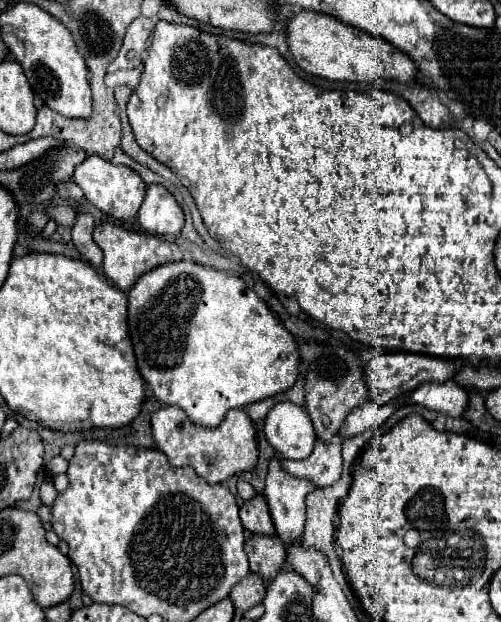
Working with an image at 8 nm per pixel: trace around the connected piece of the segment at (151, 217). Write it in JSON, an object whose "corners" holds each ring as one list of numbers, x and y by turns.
{"corners":[[152,184,146,190,146,198,138,210,136,220,146,232,178,238,184,226,184,212,164,186]]}

